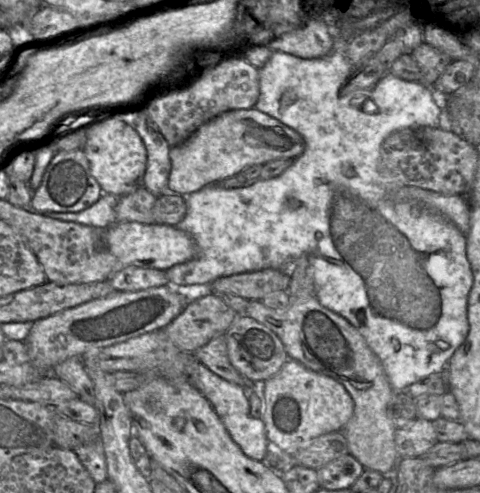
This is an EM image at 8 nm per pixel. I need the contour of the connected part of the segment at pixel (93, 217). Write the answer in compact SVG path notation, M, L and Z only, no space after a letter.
M103 193L96 203L80 212L48 212L40 214L56 220L106 229L116 223L118 200L119 197L115 195Z

